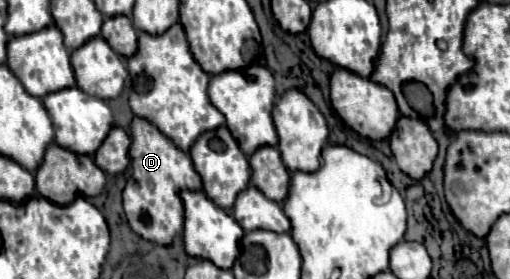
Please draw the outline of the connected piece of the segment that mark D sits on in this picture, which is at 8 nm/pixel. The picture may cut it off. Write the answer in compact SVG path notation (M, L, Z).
M133 117L133 121L131 121L129 157L131 157L131 177L135 181L127 181L127 185L123 189L123 209L125 209L127 221L129 221L131 229L135 233L139 233L143 239L149 239L157 245L171 245L173 237L177 233L181 233L181 229L183 229L183 203L181 203L179 191L181 189L195 189L195 191L201 189L201 177L193 169L191 157L185 151L181 151L171 139L163 137L163 133L159 133L159 129L155 129L155 125L151 125L147 119L141 119L141 117Z

